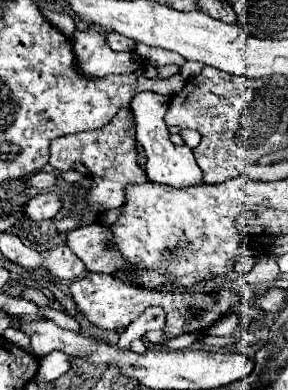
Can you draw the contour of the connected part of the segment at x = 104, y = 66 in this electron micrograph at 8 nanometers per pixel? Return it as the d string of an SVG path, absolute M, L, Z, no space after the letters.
M92 26L84 32L74 32L74 52L80 70L86 76L108 76L108 74L130 74L136 72L142 58L136 52L114 52L106 44L106 28Z

